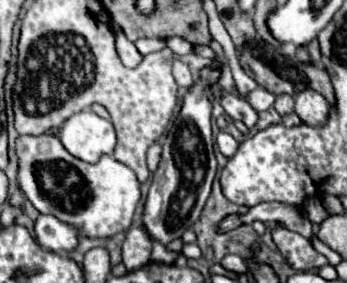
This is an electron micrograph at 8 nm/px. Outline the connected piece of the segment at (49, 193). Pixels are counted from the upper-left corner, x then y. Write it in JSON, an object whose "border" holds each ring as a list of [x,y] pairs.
{"border":[[[43,133],[37,137],[21,135],[17,139],[17,157],[19,185],[41,213],[75,225],[83,237],[91,239],[113,237],[131,227],[135,207],[141,199],[141,183],[135,173],[113,155],[103,155],[99,163],[91,165],[67,153],[59,137]]]}

